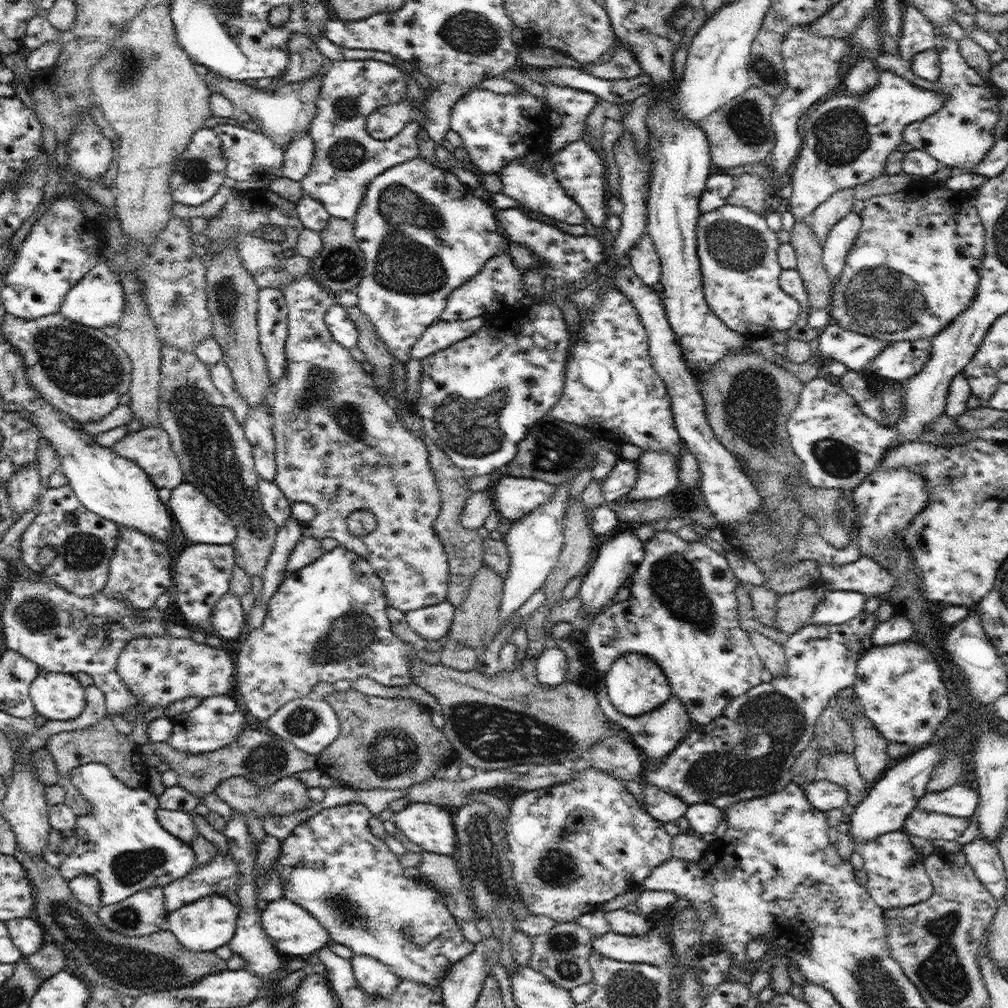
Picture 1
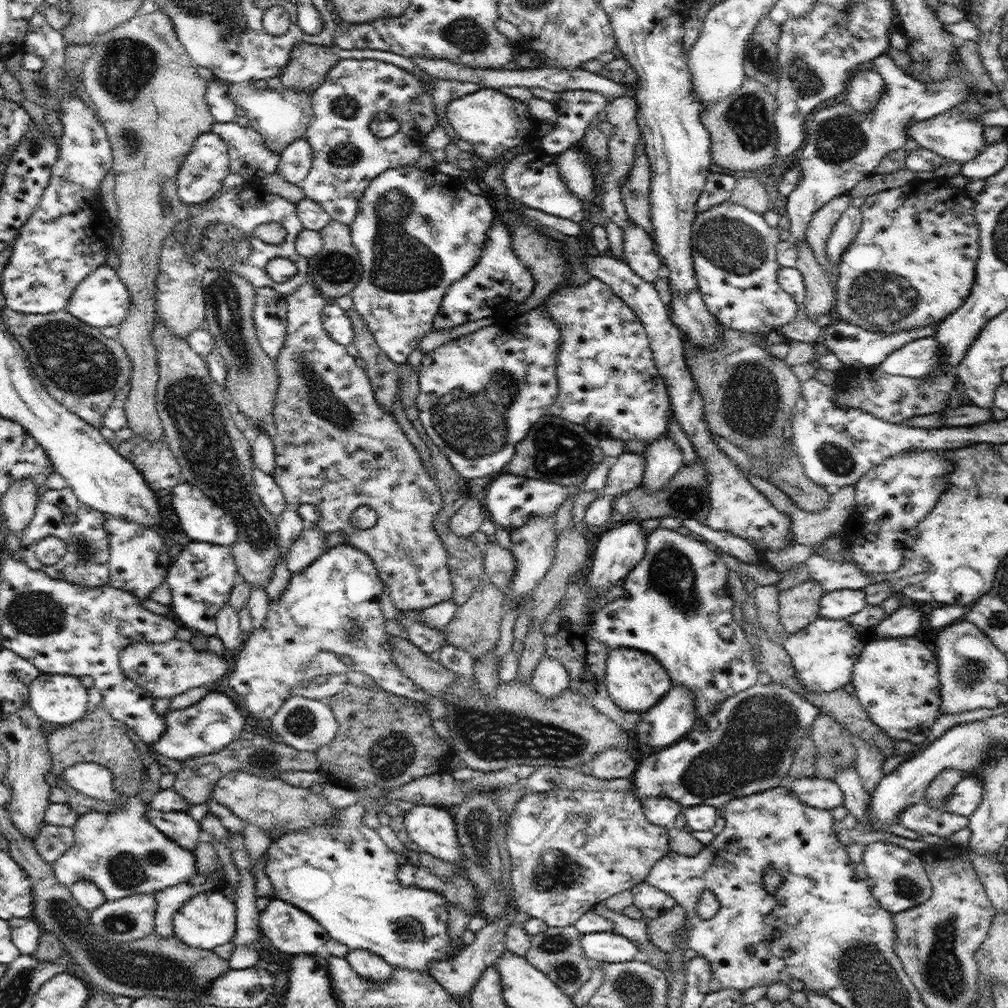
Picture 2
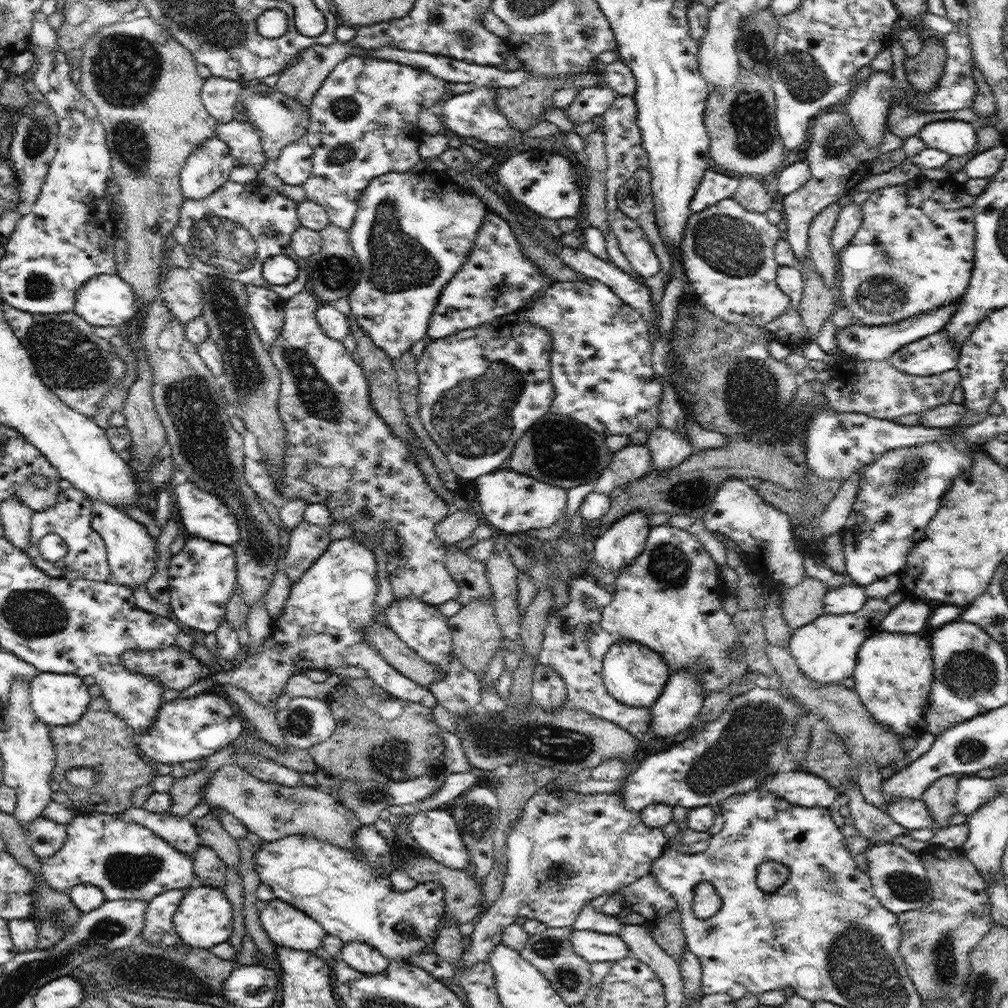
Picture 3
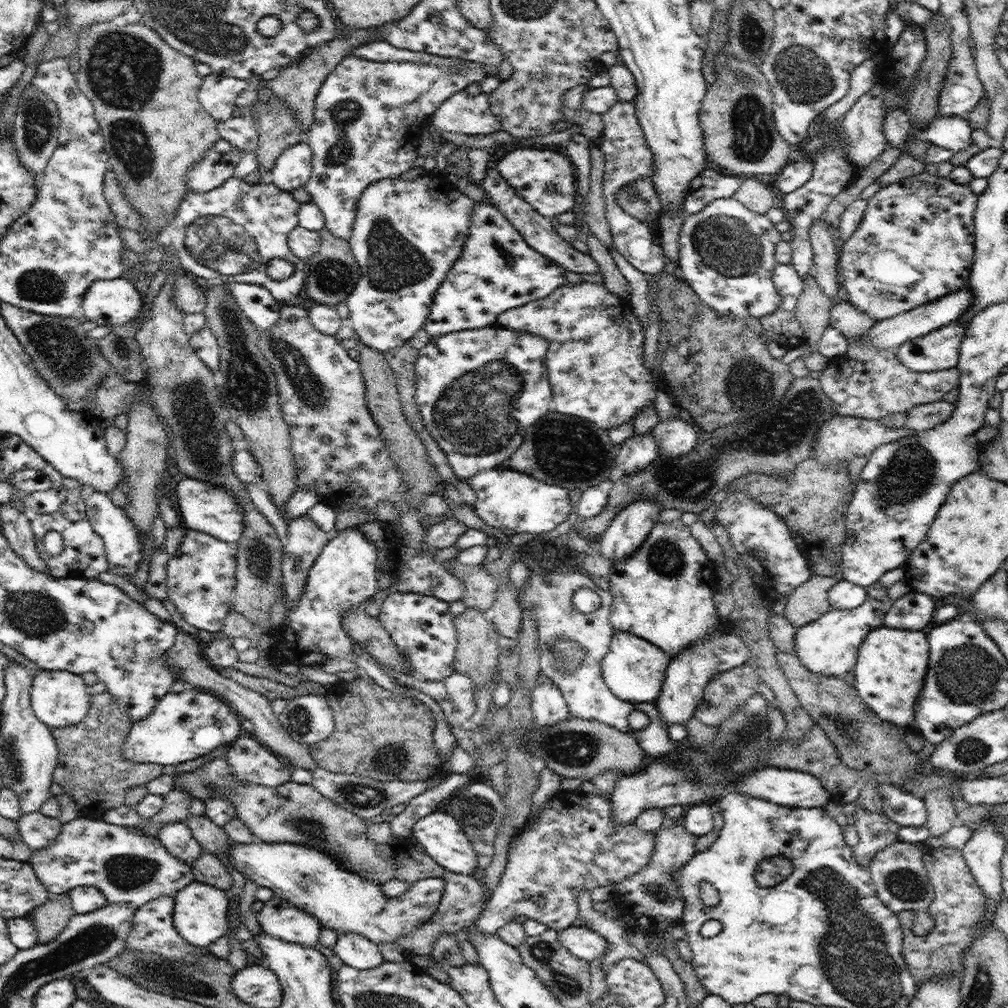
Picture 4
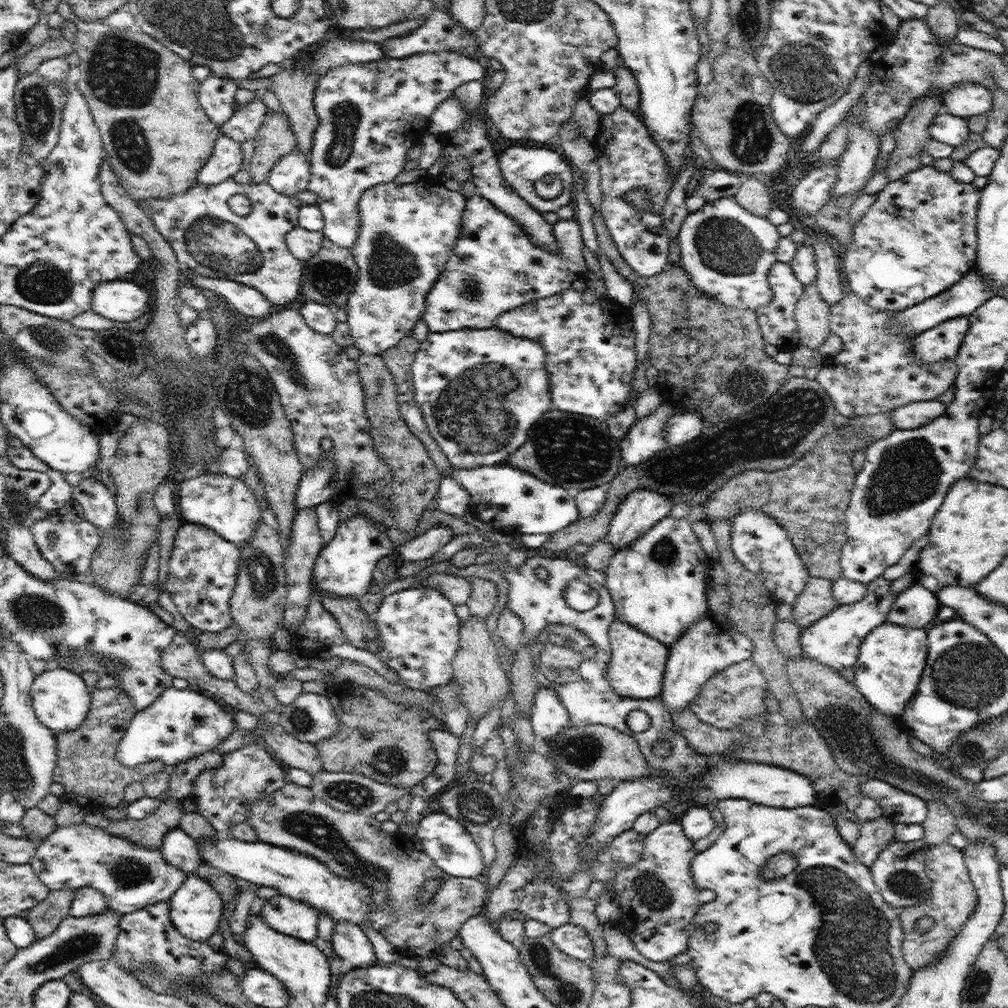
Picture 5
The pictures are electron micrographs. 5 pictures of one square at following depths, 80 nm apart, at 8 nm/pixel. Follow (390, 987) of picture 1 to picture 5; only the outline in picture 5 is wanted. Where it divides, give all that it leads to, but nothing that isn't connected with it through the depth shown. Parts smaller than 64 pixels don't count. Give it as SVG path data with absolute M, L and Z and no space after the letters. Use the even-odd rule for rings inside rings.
M334 922L332 947L344 961L352 963L353 967L371 967L376 964L377 958L366 934L360 925L353 922Z

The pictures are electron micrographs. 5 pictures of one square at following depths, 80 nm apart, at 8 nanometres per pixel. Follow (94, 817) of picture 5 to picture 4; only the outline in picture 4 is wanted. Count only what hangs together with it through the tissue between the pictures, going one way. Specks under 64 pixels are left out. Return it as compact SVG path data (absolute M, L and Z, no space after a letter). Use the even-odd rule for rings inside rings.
M173 787L165 796L164 806L160 809L160 813L144 820L144 823L136 827L136 830L140 830L142 834L152 835L152 838L158 838L158 832L160 828L164 828L164 824L176 824L190 817L192 800L194 797L187 790Z

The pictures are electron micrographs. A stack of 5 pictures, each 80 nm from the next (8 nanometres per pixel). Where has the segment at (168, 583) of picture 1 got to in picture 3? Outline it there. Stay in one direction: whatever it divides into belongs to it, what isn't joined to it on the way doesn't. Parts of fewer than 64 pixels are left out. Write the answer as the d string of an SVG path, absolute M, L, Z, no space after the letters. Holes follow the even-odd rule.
M92 500L92 528L100 533L103 538L106 550L107 561L111 575L114 576L116 583L126 587L137 587L145 585L150 577L156 572L157 560L157 541L148 533L145 525L129 517L122 508L110 506L102 500Z

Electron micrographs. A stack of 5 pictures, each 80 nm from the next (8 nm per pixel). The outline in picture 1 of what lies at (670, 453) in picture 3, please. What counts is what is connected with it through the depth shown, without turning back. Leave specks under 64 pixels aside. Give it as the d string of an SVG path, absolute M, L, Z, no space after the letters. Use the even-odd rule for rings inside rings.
M667 450L642 451L638 464L638 482L628 494L627 500L644 500L666 496L678 487L679 464Z

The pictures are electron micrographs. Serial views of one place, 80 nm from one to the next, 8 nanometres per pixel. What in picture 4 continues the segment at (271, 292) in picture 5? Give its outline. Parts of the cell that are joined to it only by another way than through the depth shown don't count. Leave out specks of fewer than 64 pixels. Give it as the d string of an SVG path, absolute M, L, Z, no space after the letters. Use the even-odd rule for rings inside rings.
M230 177L222 186L210 192L188 191L184 200L180 201L177 213L163 227L160 238L167 245L174 246L176 255L180 257L183 271L208 280L212 285L225 282L259 284L267 288L279 301L290 304L303 298L305 261L298 258L287 243L288 235L299 225L297 212L301 203L292 197L290 192L278 188L274 183L263 180L248 183L237 177ZM283 258L294 263L296 270L286 280L272 280L266 269L270 260Z

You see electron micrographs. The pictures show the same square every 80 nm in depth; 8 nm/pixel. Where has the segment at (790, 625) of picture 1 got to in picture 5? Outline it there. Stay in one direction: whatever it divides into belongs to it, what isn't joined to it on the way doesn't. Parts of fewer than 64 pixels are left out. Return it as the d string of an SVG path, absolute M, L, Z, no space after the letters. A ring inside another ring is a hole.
M810 577L803 591L796 597L791 606L792 618L802 630L837 608L832 583L833 580Z

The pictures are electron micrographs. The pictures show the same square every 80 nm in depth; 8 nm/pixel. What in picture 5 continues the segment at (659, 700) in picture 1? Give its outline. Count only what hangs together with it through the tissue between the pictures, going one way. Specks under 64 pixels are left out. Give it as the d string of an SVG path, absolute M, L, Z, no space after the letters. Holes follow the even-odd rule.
M618 619L609 626L611 659L606 667L605 677L620 696L632 698L654 698L661 694L669 648L659 640L636 630L632 625Z

